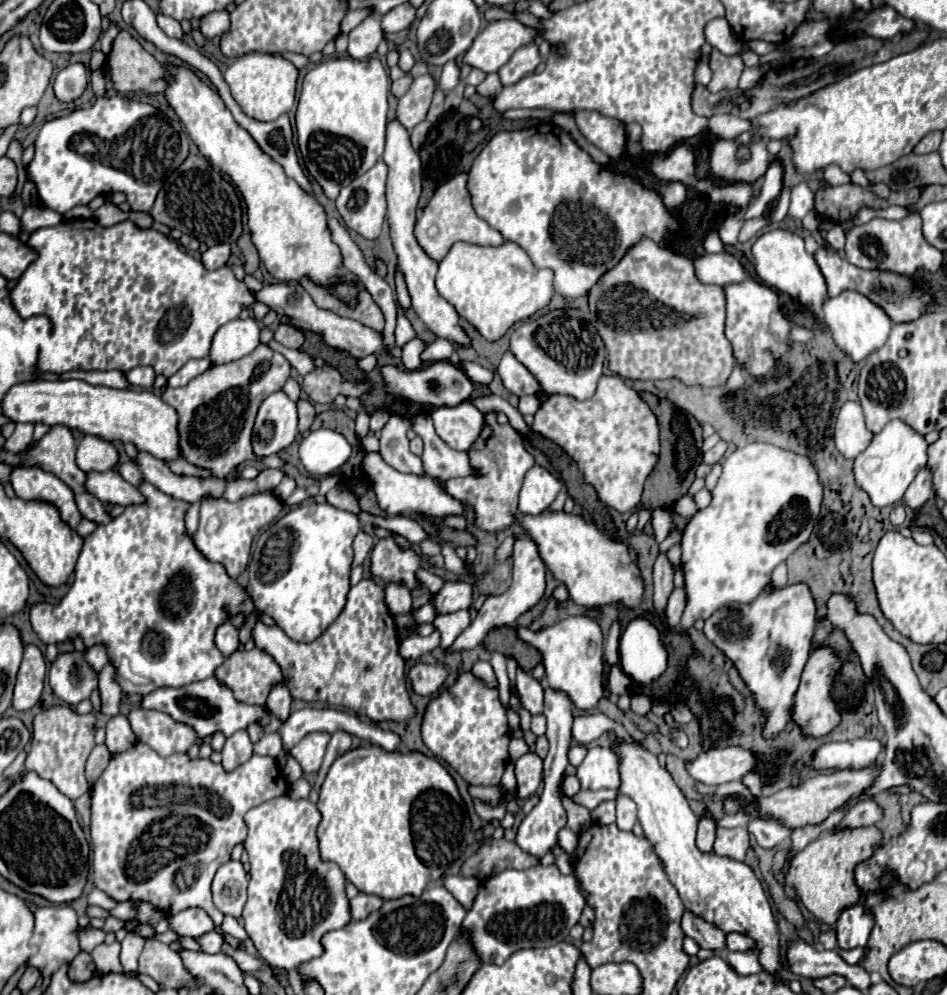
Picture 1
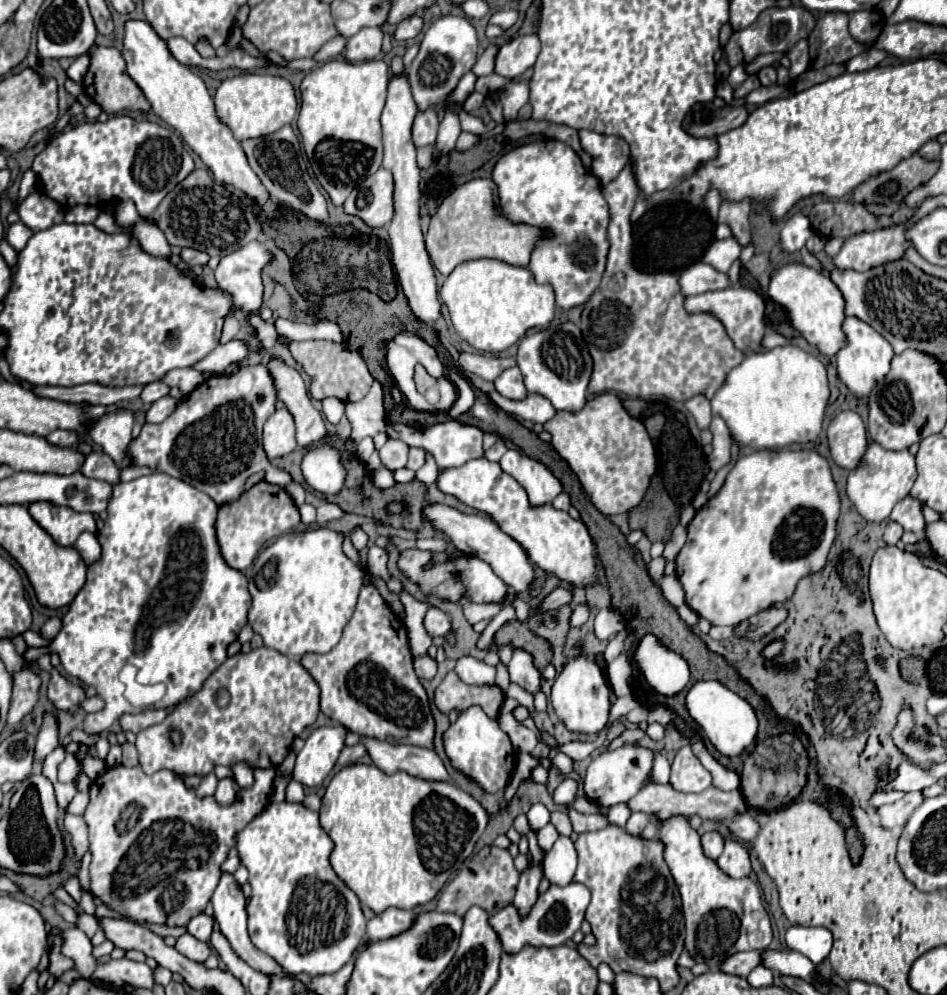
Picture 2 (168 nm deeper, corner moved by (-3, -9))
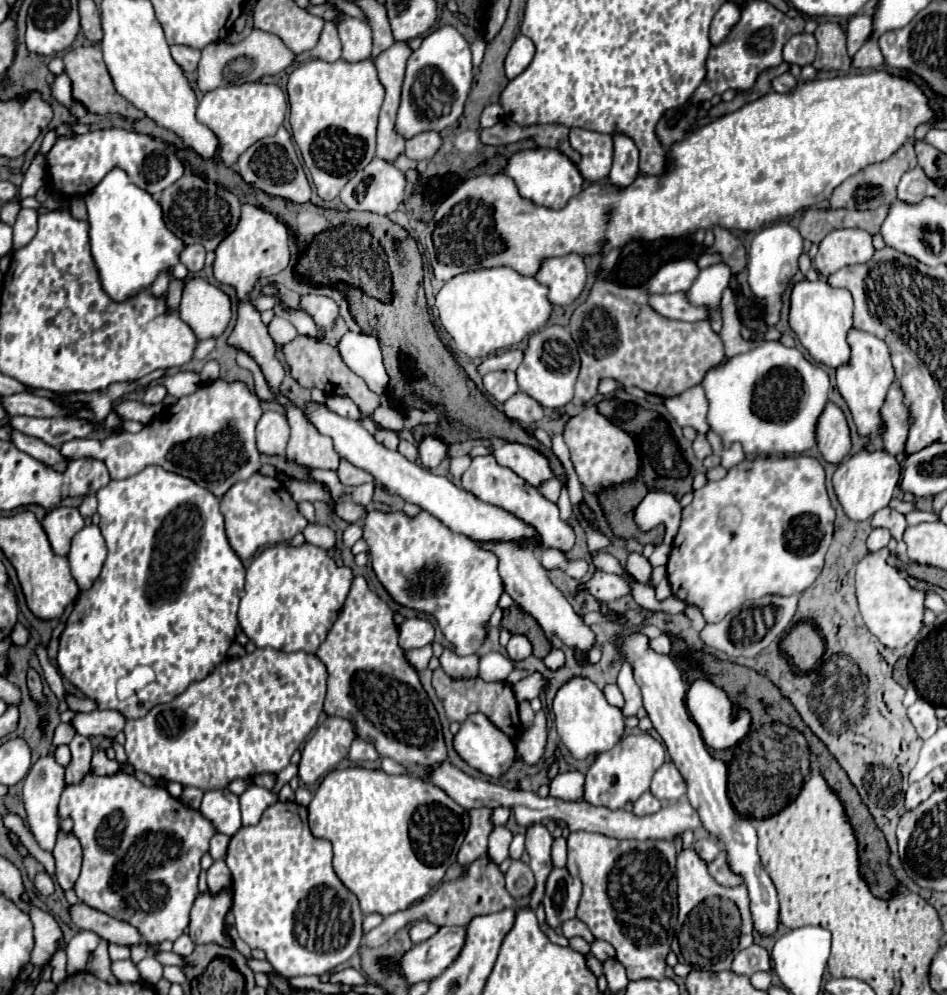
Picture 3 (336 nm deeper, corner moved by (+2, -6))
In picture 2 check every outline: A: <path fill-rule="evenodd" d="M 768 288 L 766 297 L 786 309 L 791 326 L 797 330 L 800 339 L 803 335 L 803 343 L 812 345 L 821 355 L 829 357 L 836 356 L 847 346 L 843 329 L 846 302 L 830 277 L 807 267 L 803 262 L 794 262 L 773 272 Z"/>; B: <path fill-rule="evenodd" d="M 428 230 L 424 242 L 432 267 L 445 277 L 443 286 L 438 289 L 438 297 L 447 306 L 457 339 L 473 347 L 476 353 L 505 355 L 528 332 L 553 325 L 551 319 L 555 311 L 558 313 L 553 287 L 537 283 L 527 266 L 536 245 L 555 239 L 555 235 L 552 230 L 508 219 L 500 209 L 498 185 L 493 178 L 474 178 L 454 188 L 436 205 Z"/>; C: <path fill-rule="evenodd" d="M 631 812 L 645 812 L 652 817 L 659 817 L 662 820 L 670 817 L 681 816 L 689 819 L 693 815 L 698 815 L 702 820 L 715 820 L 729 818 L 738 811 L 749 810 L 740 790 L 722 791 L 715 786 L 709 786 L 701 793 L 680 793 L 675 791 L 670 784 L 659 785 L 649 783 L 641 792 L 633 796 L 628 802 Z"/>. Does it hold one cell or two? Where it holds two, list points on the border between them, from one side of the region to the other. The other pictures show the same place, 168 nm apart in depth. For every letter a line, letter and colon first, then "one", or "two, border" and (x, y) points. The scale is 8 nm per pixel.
A: one
B: two, border (526, 268), (508, 264), (496, 258), (483, 257), (461, 262), (445, 278)
C: one

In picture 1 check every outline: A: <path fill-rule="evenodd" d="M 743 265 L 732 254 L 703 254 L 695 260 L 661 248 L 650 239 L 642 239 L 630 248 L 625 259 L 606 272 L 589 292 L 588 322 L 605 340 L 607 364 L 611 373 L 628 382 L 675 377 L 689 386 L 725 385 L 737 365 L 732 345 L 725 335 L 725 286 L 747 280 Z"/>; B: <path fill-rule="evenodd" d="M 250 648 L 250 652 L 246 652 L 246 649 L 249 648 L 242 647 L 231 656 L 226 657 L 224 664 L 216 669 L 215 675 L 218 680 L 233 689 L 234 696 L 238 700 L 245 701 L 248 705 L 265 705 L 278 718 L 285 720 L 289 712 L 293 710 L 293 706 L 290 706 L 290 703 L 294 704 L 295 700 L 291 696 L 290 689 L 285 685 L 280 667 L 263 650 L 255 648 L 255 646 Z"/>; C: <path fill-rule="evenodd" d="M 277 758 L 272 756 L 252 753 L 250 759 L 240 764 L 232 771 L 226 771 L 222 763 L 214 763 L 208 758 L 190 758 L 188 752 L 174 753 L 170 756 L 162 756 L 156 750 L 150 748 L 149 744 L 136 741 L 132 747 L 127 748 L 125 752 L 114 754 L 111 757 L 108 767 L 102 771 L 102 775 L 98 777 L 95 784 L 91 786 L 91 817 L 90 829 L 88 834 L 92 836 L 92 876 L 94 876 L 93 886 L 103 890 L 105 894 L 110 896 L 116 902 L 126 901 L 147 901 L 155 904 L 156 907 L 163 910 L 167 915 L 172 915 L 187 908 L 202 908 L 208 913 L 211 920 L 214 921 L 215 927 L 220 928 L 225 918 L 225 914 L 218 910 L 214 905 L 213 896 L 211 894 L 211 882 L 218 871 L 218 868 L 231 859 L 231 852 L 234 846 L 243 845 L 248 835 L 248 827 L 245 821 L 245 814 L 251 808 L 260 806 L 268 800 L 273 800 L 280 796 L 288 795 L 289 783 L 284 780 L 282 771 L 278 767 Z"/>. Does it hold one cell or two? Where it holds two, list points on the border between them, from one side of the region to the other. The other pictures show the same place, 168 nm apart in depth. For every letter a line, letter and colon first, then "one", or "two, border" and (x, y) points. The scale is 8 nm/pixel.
A: two, border (693, 261), (695, 272), (702, 281), (723, 287)
B: two, border (284, 682), (277, 681), (269, 689), (265, 697), (265, 704)
C: one

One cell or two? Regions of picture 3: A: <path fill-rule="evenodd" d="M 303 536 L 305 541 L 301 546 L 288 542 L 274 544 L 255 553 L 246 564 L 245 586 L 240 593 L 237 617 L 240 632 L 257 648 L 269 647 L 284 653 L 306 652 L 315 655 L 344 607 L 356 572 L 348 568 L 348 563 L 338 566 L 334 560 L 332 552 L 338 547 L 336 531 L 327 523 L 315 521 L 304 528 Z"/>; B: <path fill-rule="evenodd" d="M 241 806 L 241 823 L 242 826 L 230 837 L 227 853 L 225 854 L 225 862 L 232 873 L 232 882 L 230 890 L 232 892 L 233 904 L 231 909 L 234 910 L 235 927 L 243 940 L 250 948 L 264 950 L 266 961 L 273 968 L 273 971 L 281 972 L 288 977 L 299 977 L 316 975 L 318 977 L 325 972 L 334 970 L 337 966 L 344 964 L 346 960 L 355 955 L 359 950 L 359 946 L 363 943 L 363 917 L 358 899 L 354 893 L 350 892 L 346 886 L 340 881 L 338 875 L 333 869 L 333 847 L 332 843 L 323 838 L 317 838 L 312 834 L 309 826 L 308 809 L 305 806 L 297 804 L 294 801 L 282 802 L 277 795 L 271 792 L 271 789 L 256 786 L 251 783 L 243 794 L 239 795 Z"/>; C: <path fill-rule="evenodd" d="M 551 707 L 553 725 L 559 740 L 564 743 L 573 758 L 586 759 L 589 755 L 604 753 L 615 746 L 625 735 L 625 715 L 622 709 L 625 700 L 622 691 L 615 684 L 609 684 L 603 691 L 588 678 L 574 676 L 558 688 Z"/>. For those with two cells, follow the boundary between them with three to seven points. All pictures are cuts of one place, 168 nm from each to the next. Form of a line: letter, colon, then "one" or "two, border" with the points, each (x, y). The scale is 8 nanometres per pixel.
A: two, border (305, 541), (324, 547), (331, 552)
B: two, border (278, 799), (270, 803), (261, 812), (257, 822), (242, 825)
C: two, border (603, 690), (605, 699), (621, 709)

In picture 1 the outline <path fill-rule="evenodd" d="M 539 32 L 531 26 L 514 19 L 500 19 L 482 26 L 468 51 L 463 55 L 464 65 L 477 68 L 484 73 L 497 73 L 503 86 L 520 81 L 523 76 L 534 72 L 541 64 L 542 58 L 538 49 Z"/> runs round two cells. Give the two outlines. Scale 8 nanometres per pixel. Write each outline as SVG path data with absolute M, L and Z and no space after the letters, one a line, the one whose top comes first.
M500 19L482 26L468 51L463 55L464 65L484 73L498 73L498 69L510 60L516 49L540 38L531 26L514 19Z
M537 40L523 44L514 51L508 62L498 69L497 75L500 77L503 86L515 84L523 76L531 74L538 68L542 62L538 46Z

